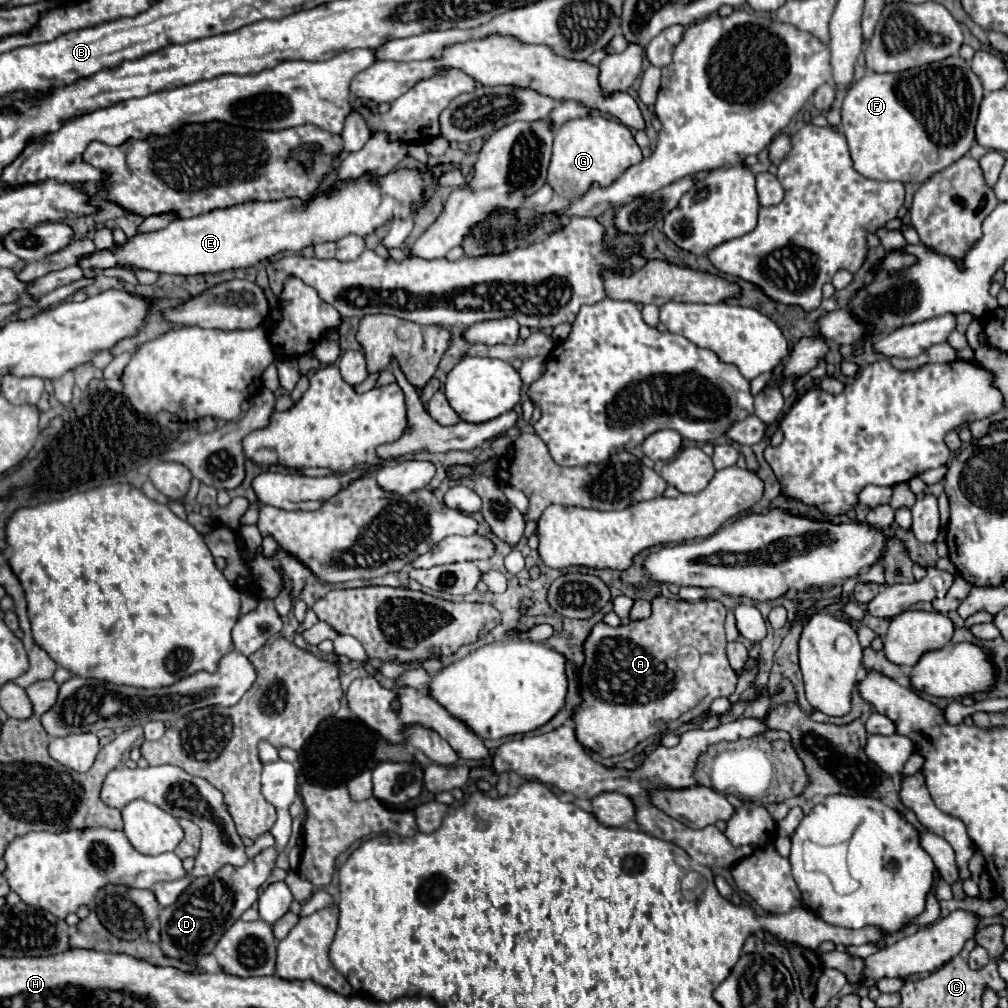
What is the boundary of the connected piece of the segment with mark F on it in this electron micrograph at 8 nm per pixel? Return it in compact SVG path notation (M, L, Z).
M958 54L946 60L910 68L898 74L868 72L856 80L842 104L840 130L848 140L854 168L872 180L898 180L898 182L926 182L934 172L948 168L960 160L974 142L974 124L978 118L978 106L982 102L982 84L972 72L970 64Z

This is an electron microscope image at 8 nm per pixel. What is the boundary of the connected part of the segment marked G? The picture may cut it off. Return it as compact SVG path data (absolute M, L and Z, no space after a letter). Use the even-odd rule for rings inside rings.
M586 116L570 120L560 128L554 128L554 148L548 168L548 184L556 194L564 198L582 196L592 182L610 186L626 168L638 164L642 152L634 142L634 136L628 126L614 118L604 116Z

